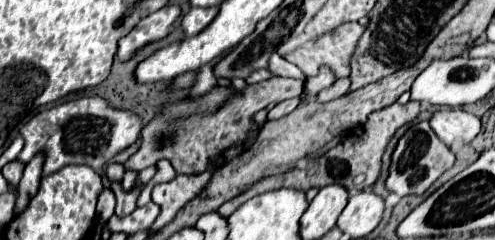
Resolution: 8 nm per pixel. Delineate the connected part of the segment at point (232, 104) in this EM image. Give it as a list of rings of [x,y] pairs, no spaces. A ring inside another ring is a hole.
[[[270,77],[266,81],[248,85],[244,93],[234,93],[230,87],[214,87],[210,93],[196,101],[176,101],[166,105],[142,129],[142,147],[124,163],[126,169],[142,171],[148,165],[168,159],[176,173],[202,173],[208,167],[210,157],[226,151],[236,143],[244,143],[250,129],[254,129],[252,115],[272,103],[300,95],[304,83],[300,79]]]

